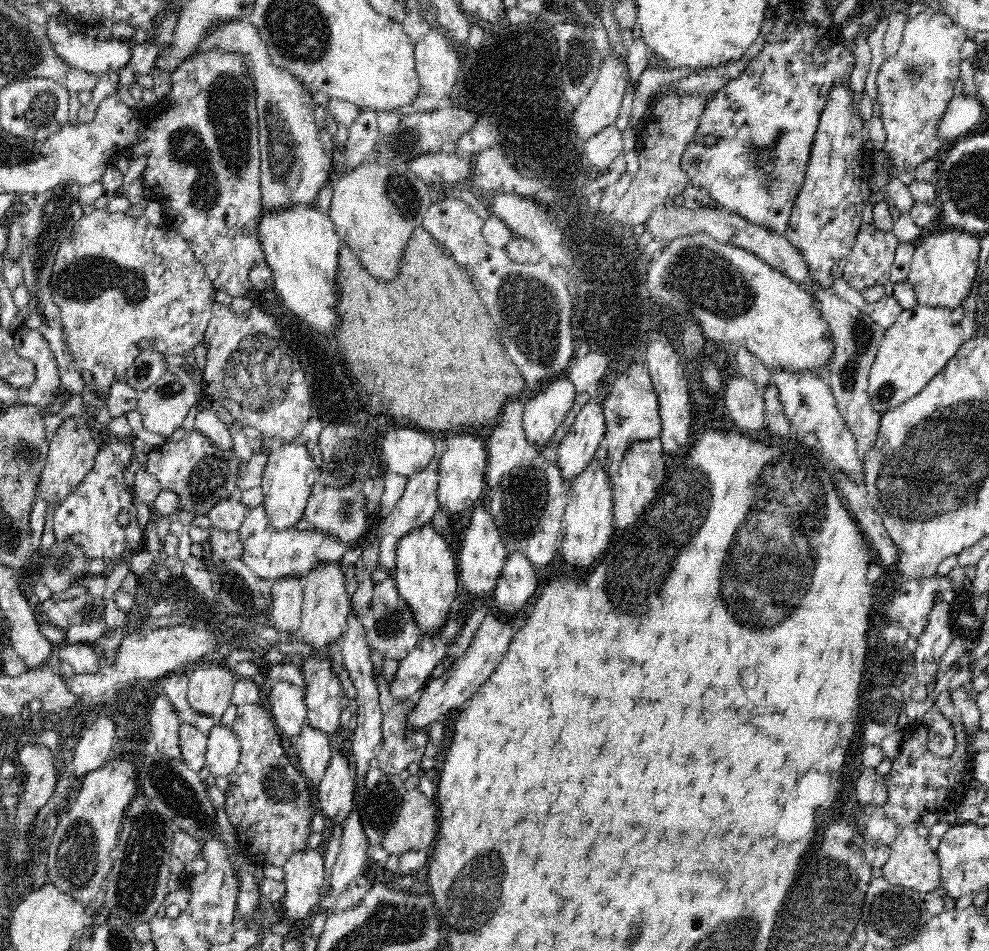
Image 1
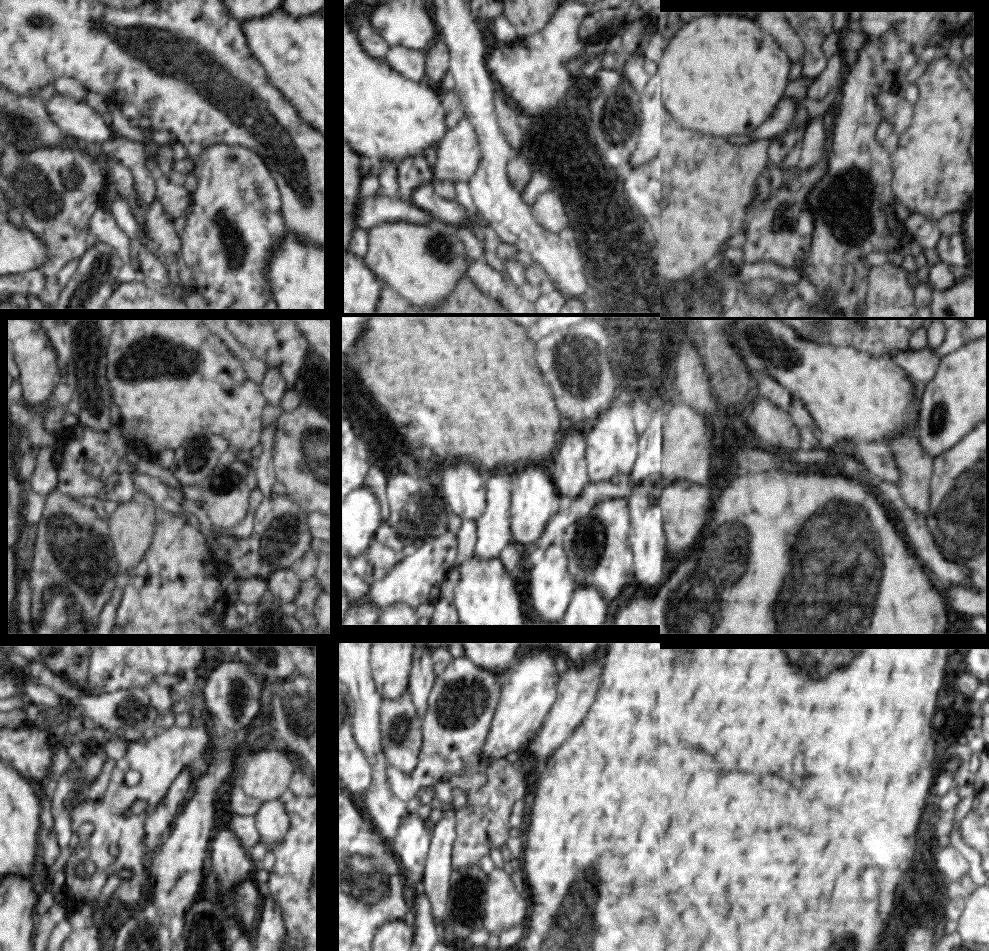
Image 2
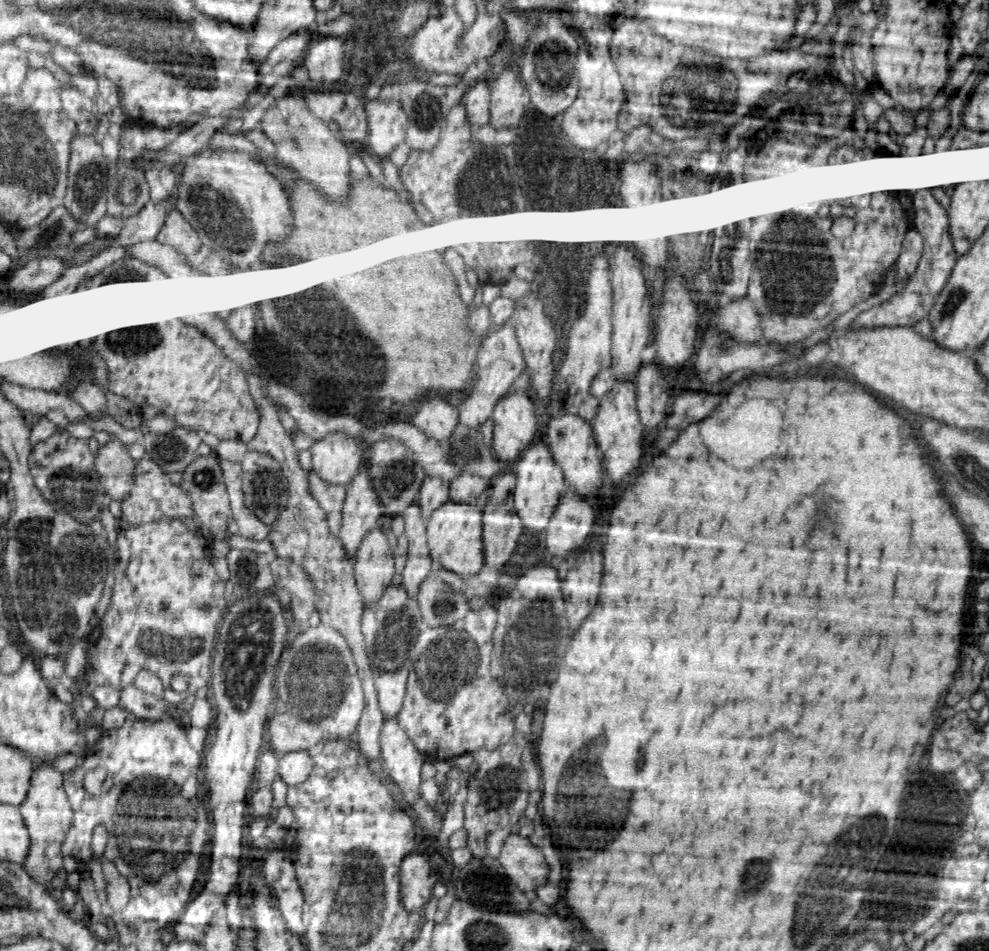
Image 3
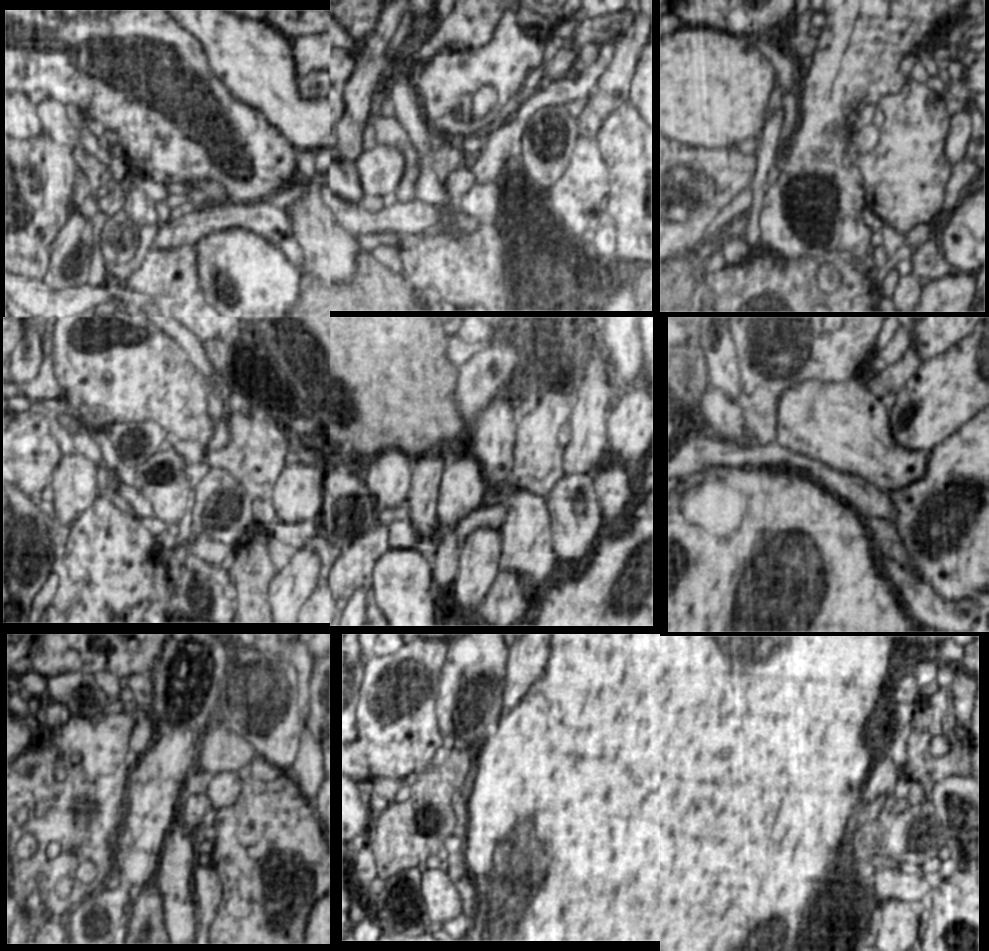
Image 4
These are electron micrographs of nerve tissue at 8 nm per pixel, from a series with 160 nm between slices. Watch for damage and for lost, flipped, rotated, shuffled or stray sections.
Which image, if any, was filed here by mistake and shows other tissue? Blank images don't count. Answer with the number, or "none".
none

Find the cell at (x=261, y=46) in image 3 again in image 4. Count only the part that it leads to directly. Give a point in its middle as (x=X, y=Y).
(x=322, y=52)

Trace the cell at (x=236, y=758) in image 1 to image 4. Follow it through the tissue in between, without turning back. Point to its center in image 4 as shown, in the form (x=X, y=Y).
(x=225, y=788)

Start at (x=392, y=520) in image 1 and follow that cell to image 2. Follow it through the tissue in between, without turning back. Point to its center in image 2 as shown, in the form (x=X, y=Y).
(x=494, y=528)

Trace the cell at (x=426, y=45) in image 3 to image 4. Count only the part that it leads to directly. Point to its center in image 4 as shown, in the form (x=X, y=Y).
(x=453, y=78)

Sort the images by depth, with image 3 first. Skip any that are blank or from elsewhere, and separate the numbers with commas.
3, 4, 2, 1

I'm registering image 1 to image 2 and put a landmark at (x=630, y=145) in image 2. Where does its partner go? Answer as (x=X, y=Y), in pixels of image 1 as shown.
(x=584, y=91)

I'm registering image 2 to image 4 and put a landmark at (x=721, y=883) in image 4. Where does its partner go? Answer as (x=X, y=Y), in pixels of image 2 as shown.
(x=802, y=877)

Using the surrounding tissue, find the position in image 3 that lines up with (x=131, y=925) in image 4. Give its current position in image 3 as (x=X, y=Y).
(x=217, y=926)

